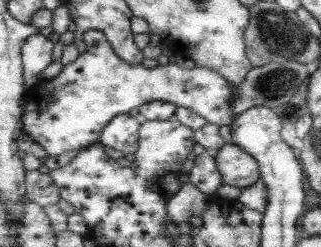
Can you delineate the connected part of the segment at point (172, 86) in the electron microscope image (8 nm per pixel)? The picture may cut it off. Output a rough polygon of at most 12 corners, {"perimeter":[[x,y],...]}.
{"perimeter":[[99,31],[26,87],[21,132],[58,156],[152,100],[231,123],[227,80],[124,62]]}

